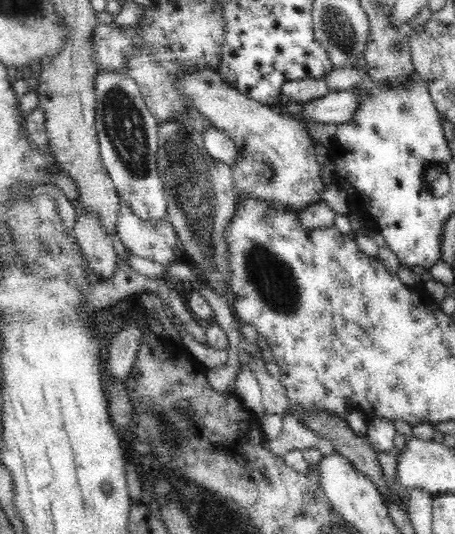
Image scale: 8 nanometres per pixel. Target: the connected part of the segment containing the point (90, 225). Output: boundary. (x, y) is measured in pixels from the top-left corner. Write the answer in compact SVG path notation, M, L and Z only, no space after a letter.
M79 207L76 212L74 233L77 243L81 245L91 269L97 274L97 280L106 283L108 279L112 279L118 265L112 239L105 235L97 217L83 213Z

